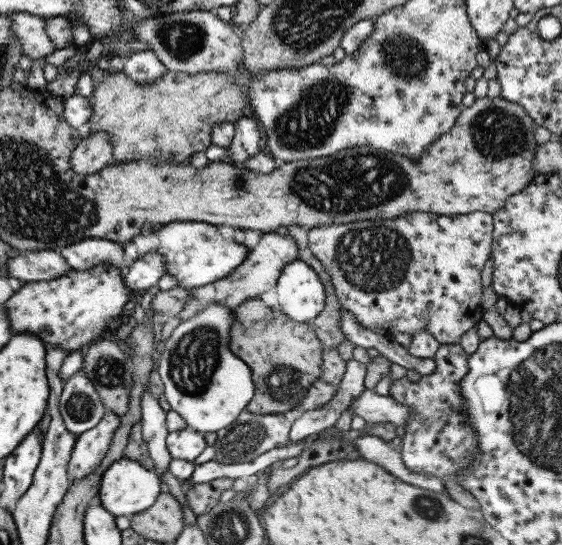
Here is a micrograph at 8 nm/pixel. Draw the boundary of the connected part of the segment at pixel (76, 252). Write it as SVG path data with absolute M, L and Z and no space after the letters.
M89 238L62 248L61 254L74 270L92 269L99 263L113 265L120 270L127 270L124 266L123 244L120 242Z

